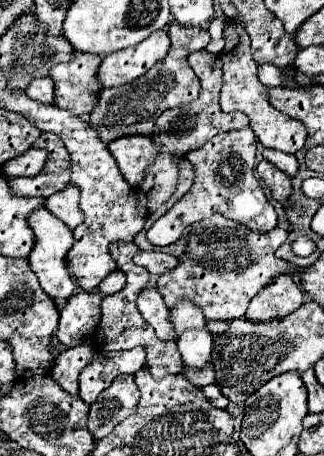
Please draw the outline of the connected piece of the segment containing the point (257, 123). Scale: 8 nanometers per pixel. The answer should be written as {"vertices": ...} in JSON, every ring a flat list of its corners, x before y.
{"vertices":[[238,19,226,21,224,27,224,39,226,47,222,51,222,91,220,91,220,107,222,111,242,111,250,117,250,129,254,135,260,139,264,147,272,147,284,153,296,153,300,147,304,147,308,139,308,131,304,123,280,113,278,109,272,107,268,101,268,85,260,83,258,79,258,65,252,59,250,53,250,43,248,43,248,33,244,31,244,25]]}

